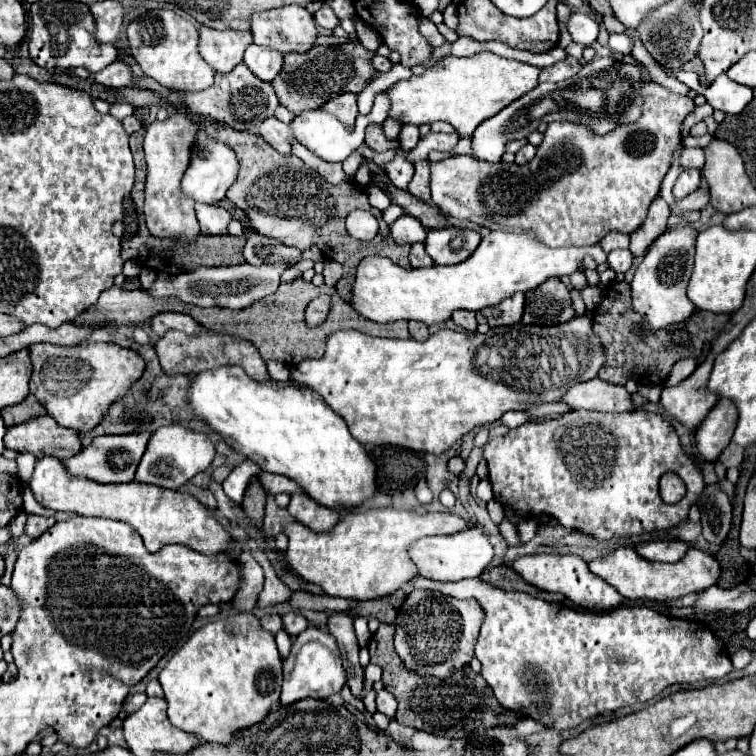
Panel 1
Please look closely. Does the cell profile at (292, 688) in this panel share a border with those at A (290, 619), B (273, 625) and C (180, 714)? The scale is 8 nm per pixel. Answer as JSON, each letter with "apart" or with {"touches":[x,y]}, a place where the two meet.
{"A":{"touches":[301,631]},"B":"apart","C":{"touches":[281,682]}}

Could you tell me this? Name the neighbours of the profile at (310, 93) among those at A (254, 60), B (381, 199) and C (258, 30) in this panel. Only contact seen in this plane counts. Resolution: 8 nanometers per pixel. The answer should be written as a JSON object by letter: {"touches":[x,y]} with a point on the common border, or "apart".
{"A":{"touches":[281,68]},"B":"apart","C":{"touches":[301,52]}}

